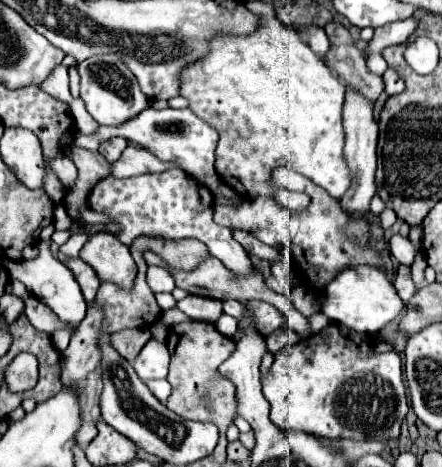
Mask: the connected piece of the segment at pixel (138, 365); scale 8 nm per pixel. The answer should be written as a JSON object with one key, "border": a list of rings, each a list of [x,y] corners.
{"border":[[[148,340],[146,346],[140,350],[140,354],[134,360],[134,370],[140,380],[160,380],[168,376],[168,348],[162,342]]]}

